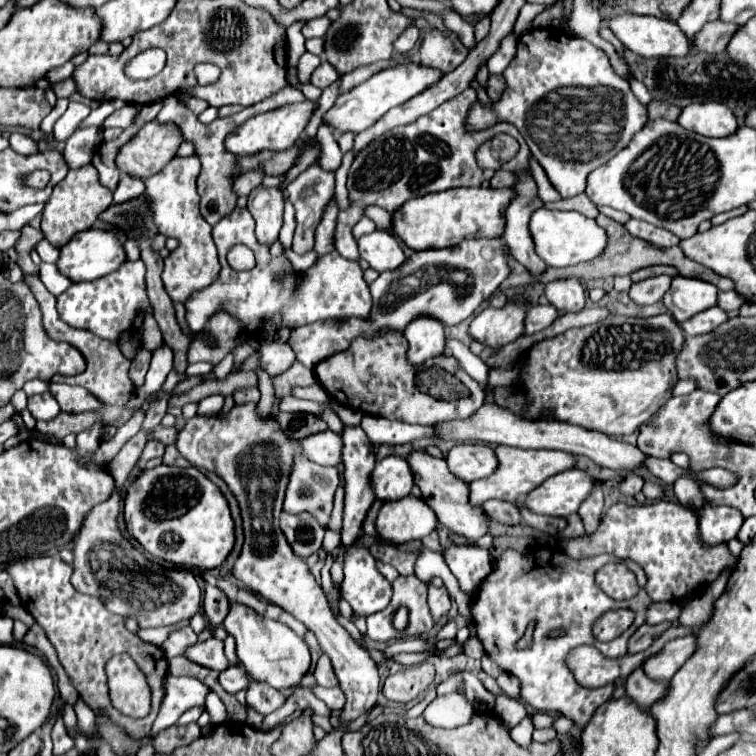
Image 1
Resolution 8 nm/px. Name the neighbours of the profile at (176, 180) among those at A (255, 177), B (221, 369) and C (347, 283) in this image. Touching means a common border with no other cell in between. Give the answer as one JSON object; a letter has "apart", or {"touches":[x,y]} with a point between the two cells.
{"A":"apart","B":"apart","C":{"touches":[219,266]}}

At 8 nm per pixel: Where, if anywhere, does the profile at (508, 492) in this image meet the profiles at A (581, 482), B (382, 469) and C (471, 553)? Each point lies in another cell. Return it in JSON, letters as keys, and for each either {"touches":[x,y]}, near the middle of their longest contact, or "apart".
{"A":{"touches":[547,479]},"B":"apart","C":"apart"}

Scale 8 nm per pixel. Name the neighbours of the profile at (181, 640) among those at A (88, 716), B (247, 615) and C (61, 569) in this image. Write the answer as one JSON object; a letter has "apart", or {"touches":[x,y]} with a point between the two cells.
{"A":"apart","B":"apart","C":{"touches":[163,653]}}

